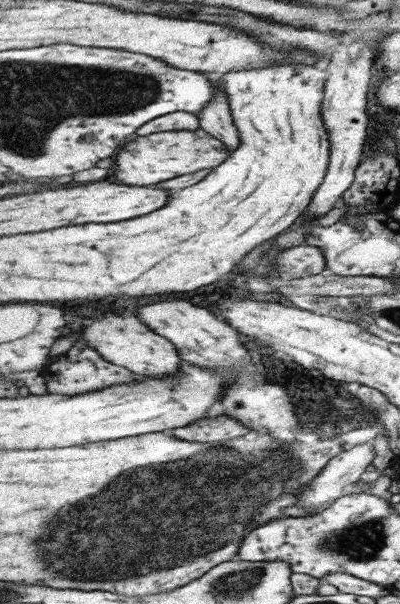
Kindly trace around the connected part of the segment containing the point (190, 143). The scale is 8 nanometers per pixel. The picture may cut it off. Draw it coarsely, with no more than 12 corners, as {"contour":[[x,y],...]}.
{"contour":[[207,131],[138,136],[116,156],[132,186],[216,168],[228,158]]}

